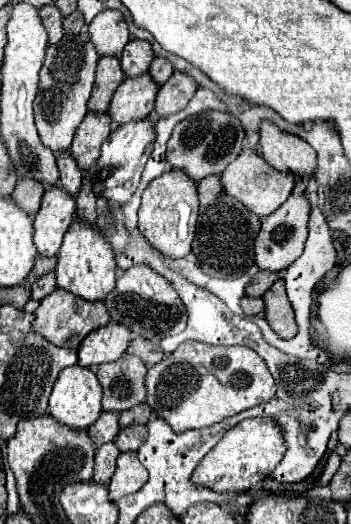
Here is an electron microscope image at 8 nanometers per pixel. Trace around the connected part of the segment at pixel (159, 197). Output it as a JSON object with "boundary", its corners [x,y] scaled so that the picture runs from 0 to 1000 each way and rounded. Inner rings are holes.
{"boundary":[[[484,323],[444,338],[405,368],[405,391],[393,399],[393,437],[433,471],[444,471],[473,494],[501,498],[541,483],[564,418],[564,372],[558,349],[524,338],[519,326]]]}

